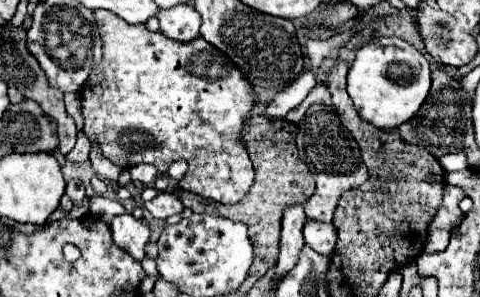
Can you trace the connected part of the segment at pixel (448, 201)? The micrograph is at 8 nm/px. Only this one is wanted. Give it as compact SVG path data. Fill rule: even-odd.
M446 186L442 206L438 208L438 214L430 222L430 228L442 228L442 230L454 230L462 222L464 214L458 208L458 202L464 198L464 192L458 186Z

